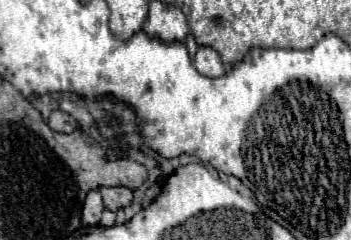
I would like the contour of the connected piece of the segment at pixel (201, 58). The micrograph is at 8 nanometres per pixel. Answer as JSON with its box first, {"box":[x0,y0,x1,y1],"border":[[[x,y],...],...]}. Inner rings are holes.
{"box":[194,47,224,77],"border":[[[200,47],[194,57],[196,69],[206,77],[220,77],[224,75],[224,67],[220,61],[220,55],[212,47]]]}

